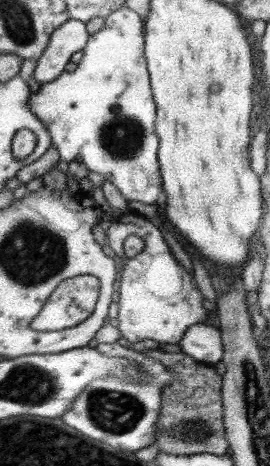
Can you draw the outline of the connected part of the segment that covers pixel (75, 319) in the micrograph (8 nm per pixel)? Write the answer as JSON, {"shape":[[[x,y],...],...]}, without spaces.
{"shape":[[[80,275],[62,281],[29,325],[36,331],[62,331],[92,315],[99,298],[100,281],[94,275]]]}

